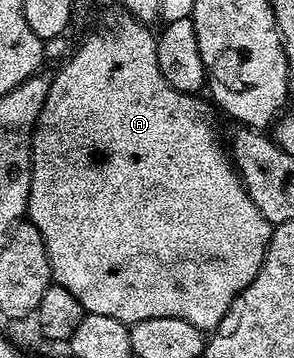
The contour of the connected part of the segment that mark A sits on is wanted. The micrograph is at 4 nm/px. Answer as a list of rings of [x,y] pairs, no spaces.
[[[133,17],[125,19],[105,34],[90,35],[77,48],[76,55],[57,74],[51,75],[50,92],[42,104],[36,130],[32,133],[32,179],[26,218],[36,225],[38,232],[42,232],[46,252],[50,256],[53,283],[70,292],[85,314],[114,316],[114,320],[129,324],[151,318],[177,318],[194,324],[194,328],[199,330],[216,332],[221,329],[220,321],[227,316],[228,309],[230,314],[244,289],[252,283],[254,276],[258,276],[274,226],[262,216],[247,194],[225,147],[216,143],[216,134],[208,119],[209,103],[199,102],[199,97],[183,94],[166,84],[158,68],[157,37],[151,34],[152,30],[147,25]]]

